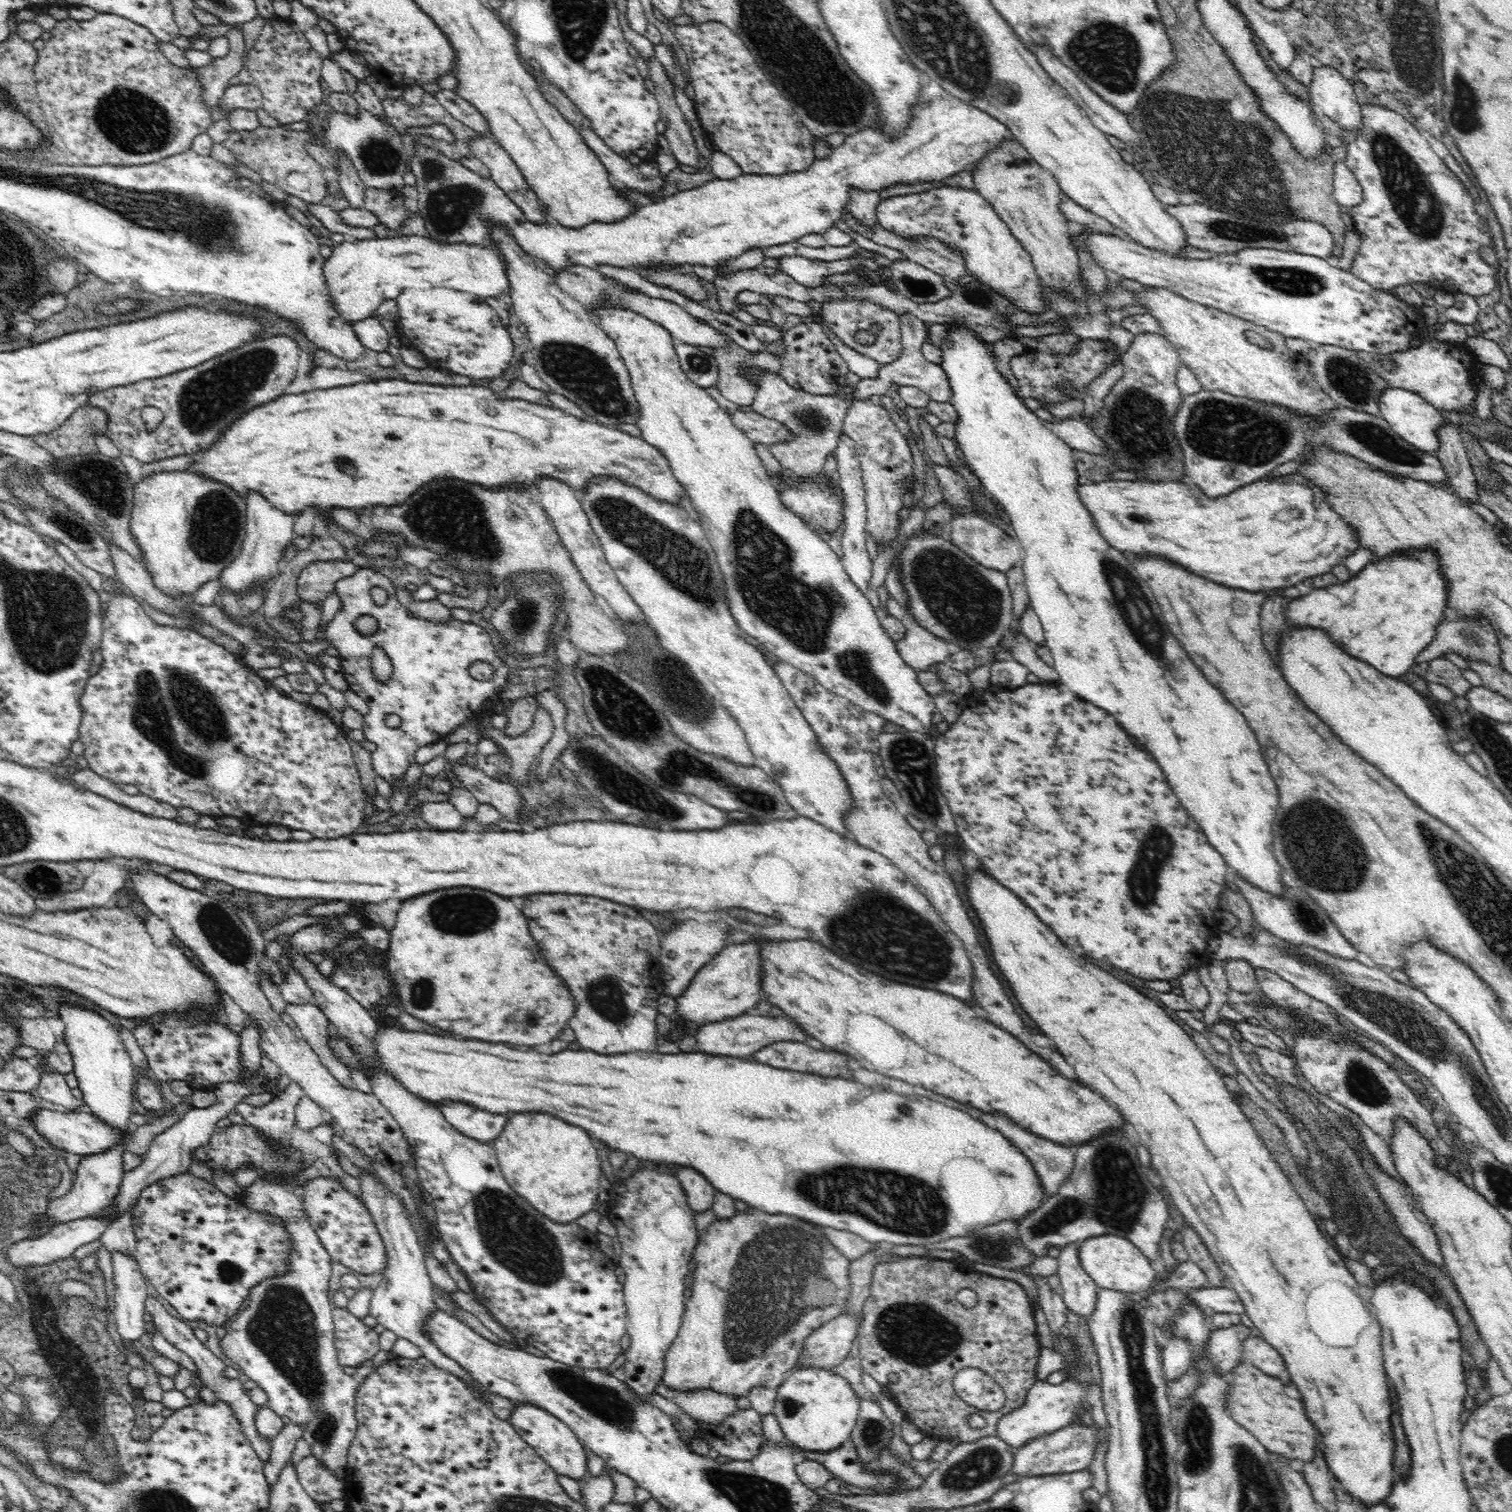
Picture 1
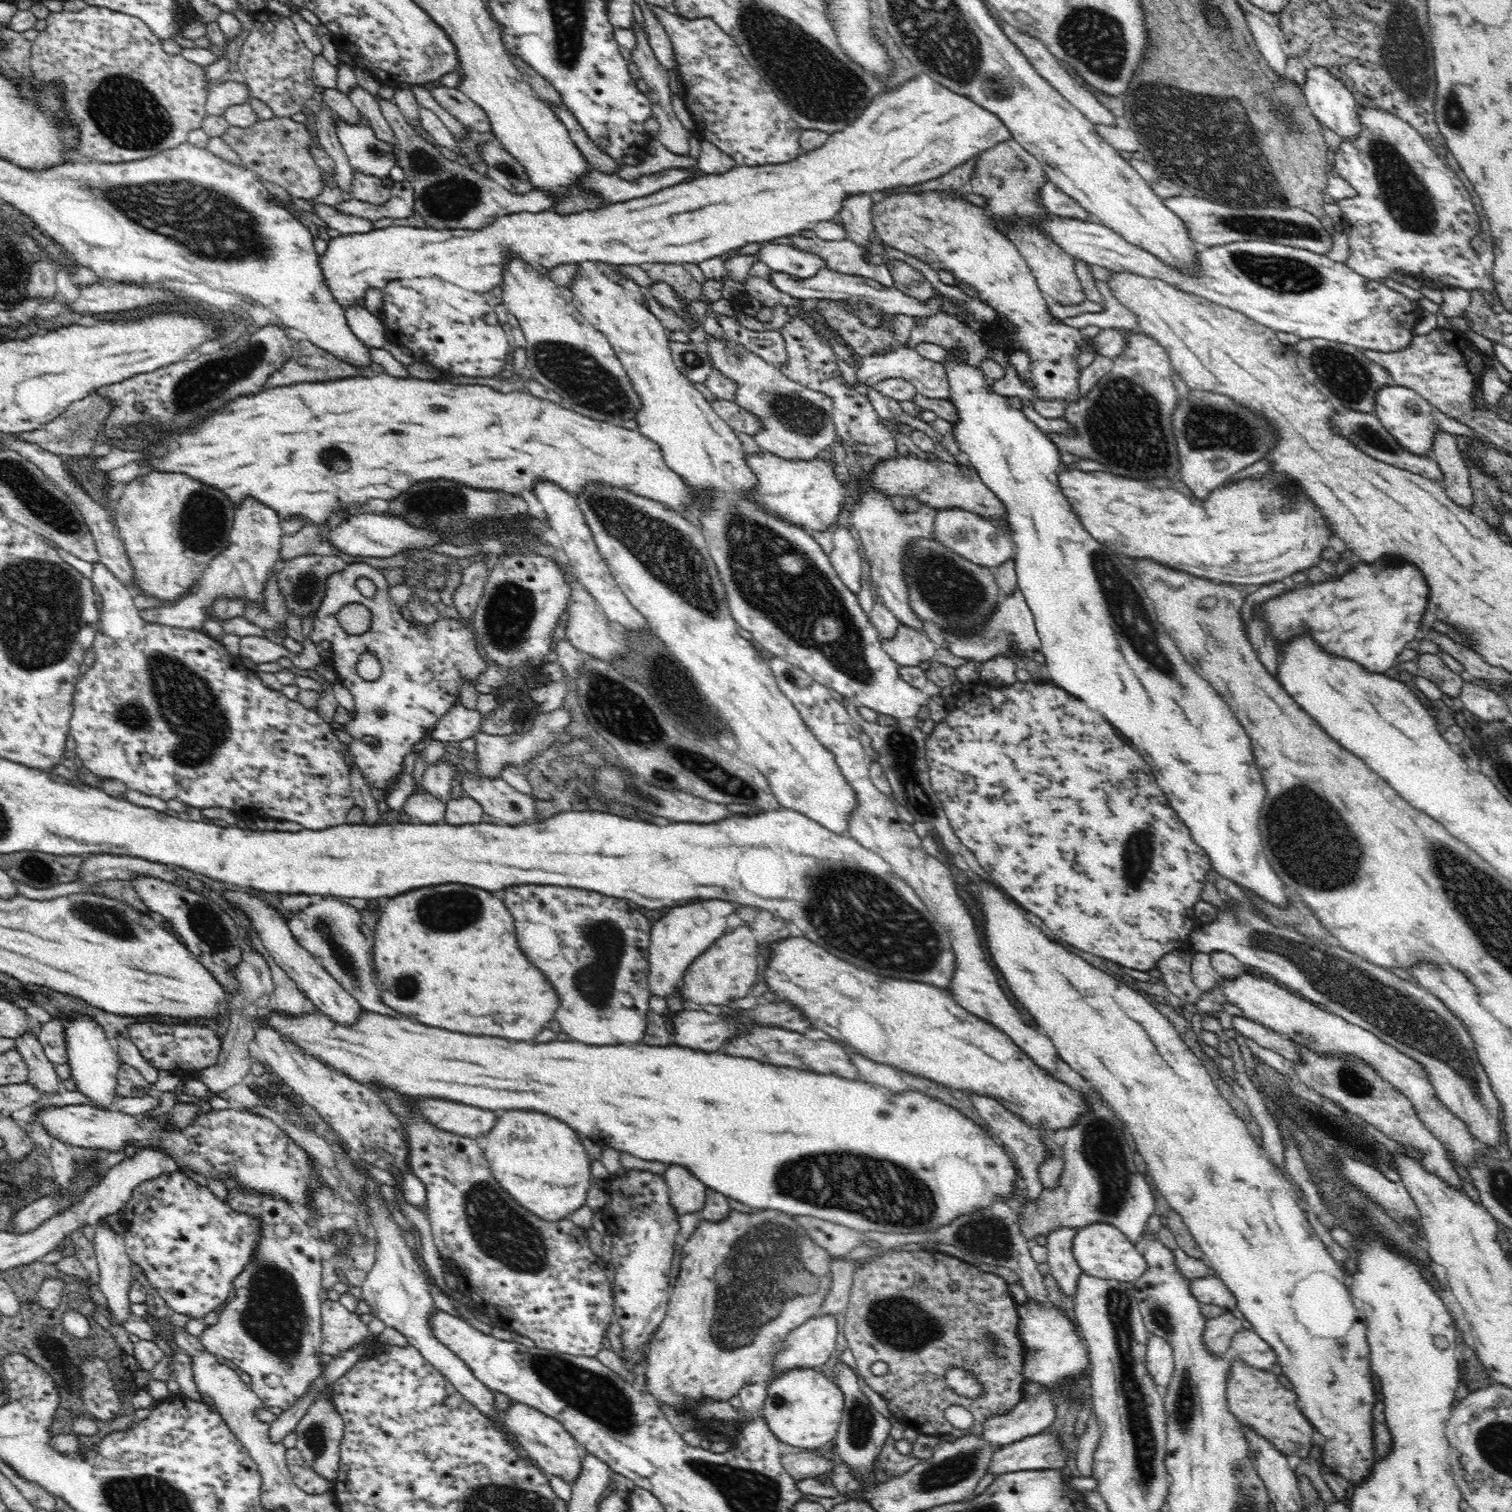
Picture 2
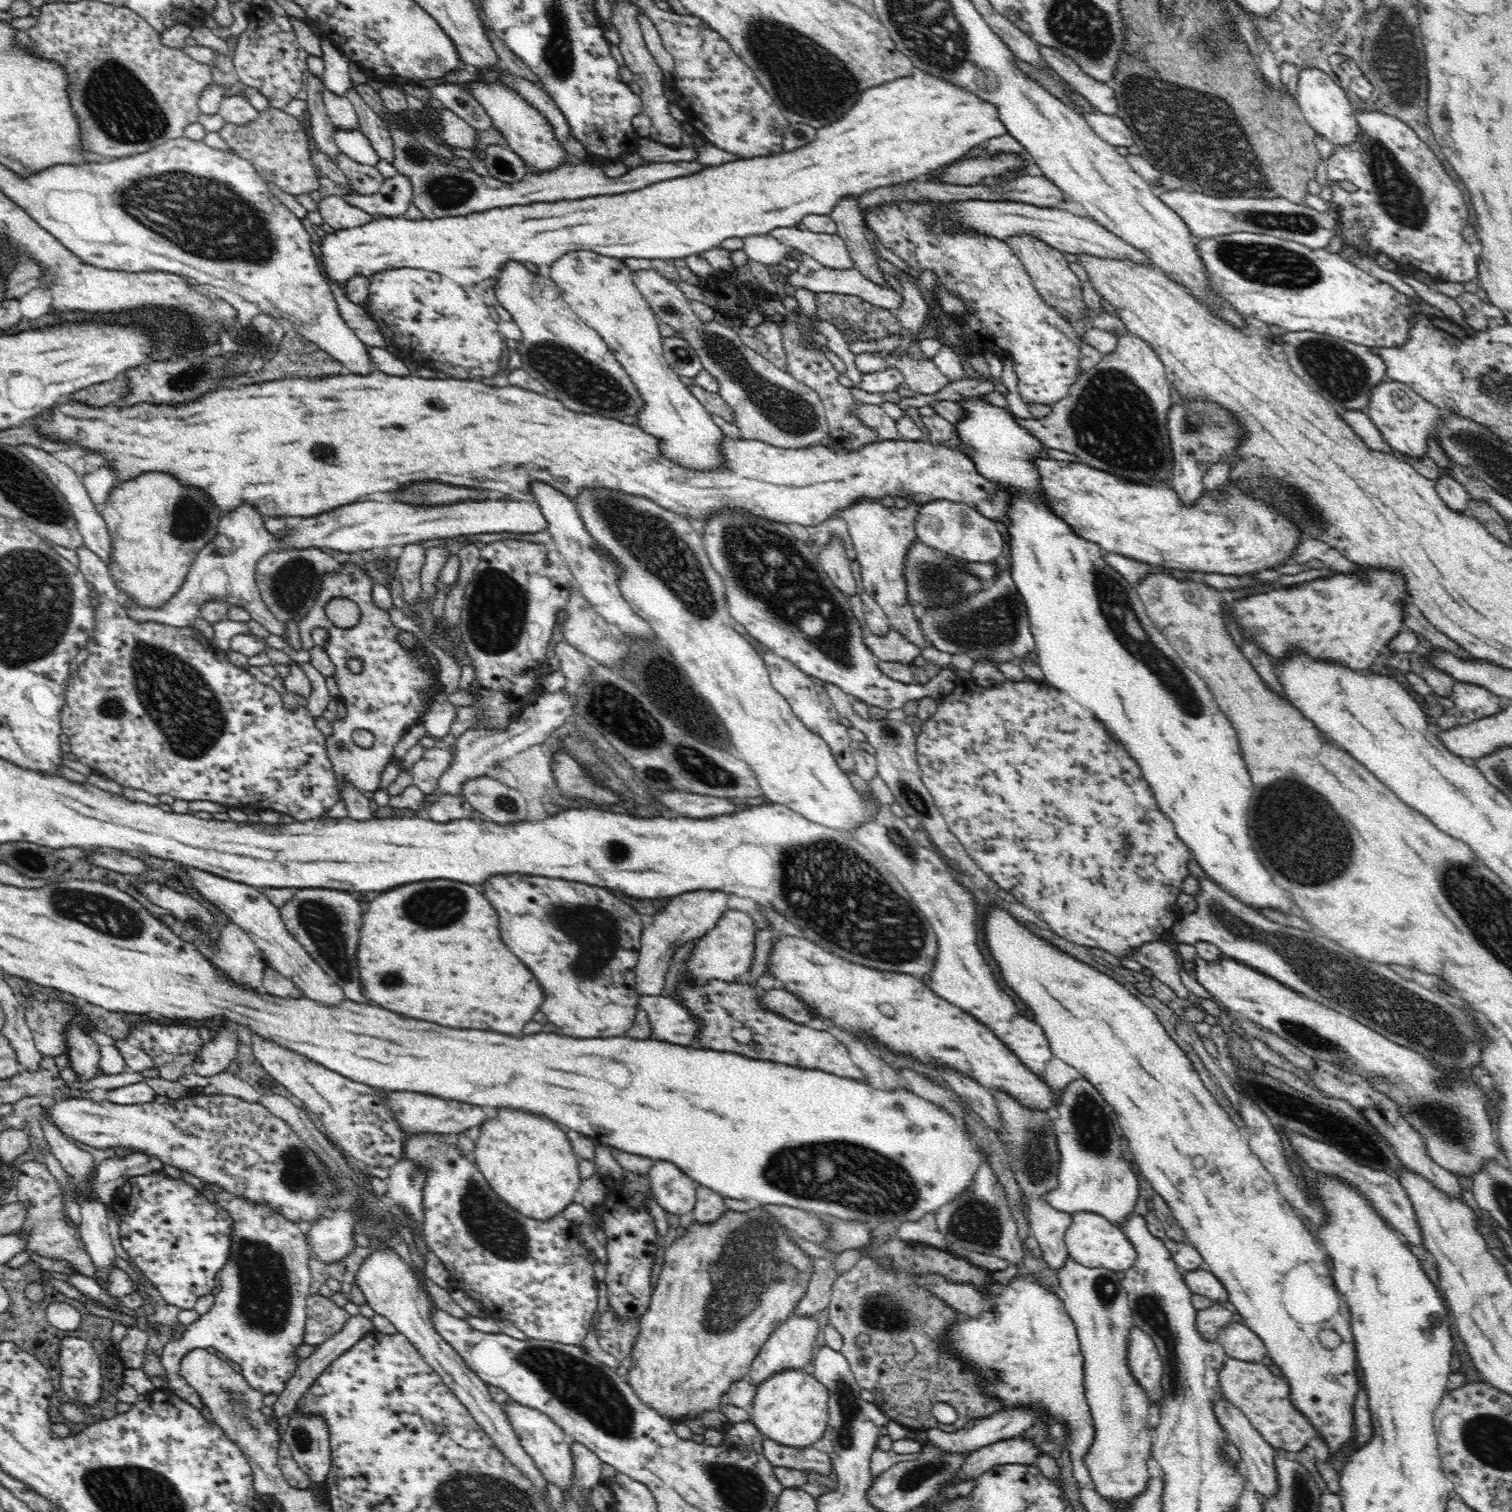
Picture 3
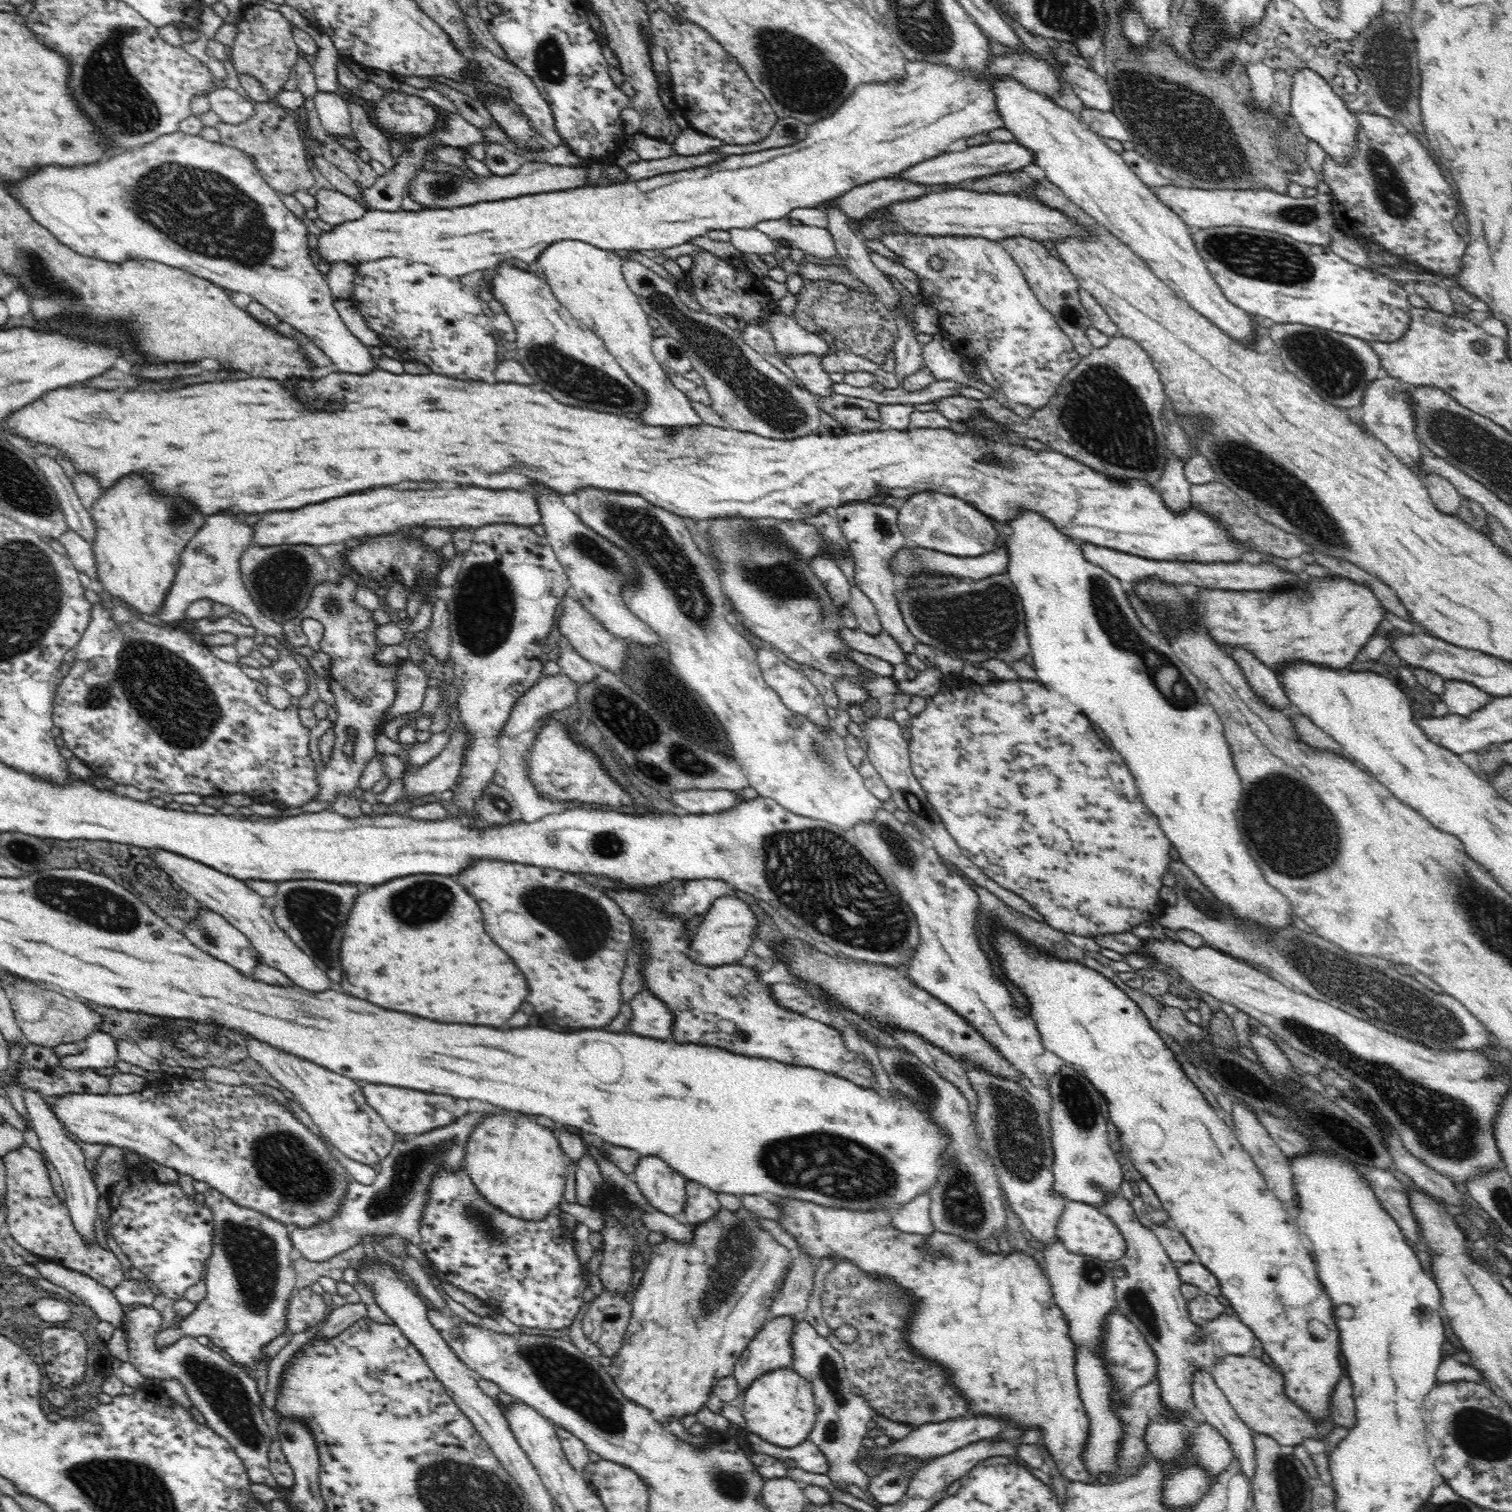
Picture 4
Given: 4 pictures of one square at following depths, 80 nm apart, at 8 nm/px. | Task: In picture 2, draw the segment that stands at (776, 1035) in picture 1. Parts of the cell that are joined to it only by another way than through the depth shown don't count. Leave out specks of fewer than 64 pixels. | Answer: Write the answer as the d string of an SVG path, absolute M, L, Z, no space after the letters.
M656 995L650 997L649 1003L651 1010L654 1012L674 1018L676 1035L671 1036L673 1042L681 1047L688 1047L697 1051L724 1053L730 1043L742 1037L749 1037L758 1027L776 1027L800 1033L810 1040L830 1040L828 1034L814 1029L810 1022L800 1015L800 1011L796 1007L792 1008L792 1005L782 1001L778 1001L776 1004L757 1005L747 1010L743 1009L742 1012L732 1012L730 1016L720 1012L694 1011L694 1009L684 1010L676 1016L676 1014L672 1014L666 997Z

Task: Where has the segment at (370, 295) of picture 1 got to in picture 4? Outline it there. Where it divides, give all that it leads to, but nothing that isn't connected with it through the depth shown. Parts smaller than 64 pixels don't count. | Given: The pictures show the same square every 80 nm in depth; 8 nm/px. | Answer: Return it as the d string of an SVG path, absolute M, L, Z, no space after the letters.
M906 62L906 74L902 80L894 80L890 83L872 83L860 85L854 92L847 97L844 104L839 105L834 113L829 117L823 117L822 120L815 121L814 124L808 125L808 138L785 146L784 148L771 148L761 150L755 153L743 154L742 156L732 155L724 157L718 162L701 166L690 170L681 170L670 174L661 174L653 176L638 182L620 183L619 185L608 185L601 187L584 187L581 189L572 189L571 191L556 191L549 193L538 193L535 195L526 195L513 199L479 202L473 205L454 207L451 209L440 210L422 210L422 212L404 212L404 210L395 210L394 212L384 212L381 209L367 210L361 218L353 221L346 221L333 227L330 232L323 232L319 236L317 251L329 268L338 263L358 265L385 259L386 257L394 257L397 259L418 261L420 264L425 264L431 267L436 267L447 277L451 279L461 279L462 277L474 272L483 272L484 270L497 270L504 262L513 262L516 258L524 260L529 265L532 265L535 257L538 257L543 252L544 246L550 245L554 241L577 240L585 241L598 248L606 249L617 253L619 250L627 250L628 252L642 252L645 250L659 250L665 252L668 249L678 246L678 244L692 243L700 237L708 237L708 233L713 230L730 229L758 229L757 224L769 220L790 220L790 214L793 210L804 208L816 210L824 208L826 203L841 197L853 188L877 181L880 179L898 179L912 167L918 163L923 163L928 159L933 159L952 152L952 144L954 142L973 139L978 135L987 135L994 132L995 129L1004 127L1002 117L999 110L992 110L992 92L990 92L990 84L984 82L976 82L970 76L960 76L956 72L952 72L950 68L942 68L942 64L934 64L934 62Z

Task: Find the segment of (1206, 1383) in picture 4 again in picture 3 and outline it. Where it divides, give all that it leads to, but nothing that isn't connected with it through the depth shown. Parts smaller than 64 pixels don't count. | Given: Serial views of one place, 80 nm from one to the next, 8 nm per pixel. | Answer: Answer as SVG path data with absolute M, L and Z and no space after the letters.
M1223 1396L1213 1406L1215 1406L1215 1413L1220 1424L1224 1427L1224 1431L1232 1437L1231 1442L1235 1444L1235 1447L1239 1450L1241 1460L1246 1464L1247 1478L1249 1478L1250 1484L1261 1495L1263 1494L1268 1499L1275 1499L1281 1493L1281 1488L1279 1488L1279 1478L1277 1478L1279 1475L1277 1464L1274 1464L1274 1456L1277 1459L1277 1454L1274 1454L1272 1446L1262 1436L1258 1436L1258 1432L1254 1432L1252 1424L1246 1420L1246 1416L1242 1416L1242 1412L1238 1412L1238 1407L1228 1403Z

